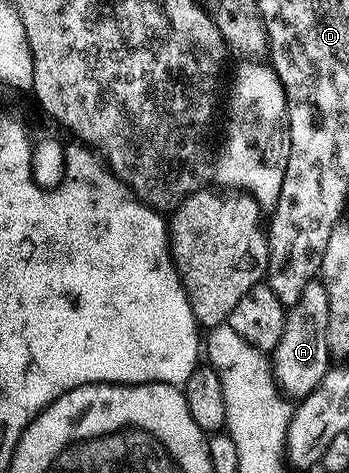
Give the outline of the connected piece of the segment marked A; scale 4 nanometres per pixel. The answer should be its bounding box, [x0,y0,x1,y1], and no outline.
[271,279,331,398]

